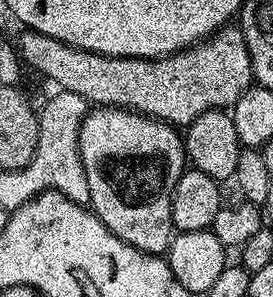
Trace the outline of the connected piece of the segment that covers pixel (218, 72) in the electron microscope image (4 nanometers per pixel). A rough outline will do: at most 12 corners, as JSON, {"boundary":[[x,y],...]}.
{"boundary":[[229,23],[169,57],[24,31],[20,60],[96,107],[187,127],[254,84]]}

